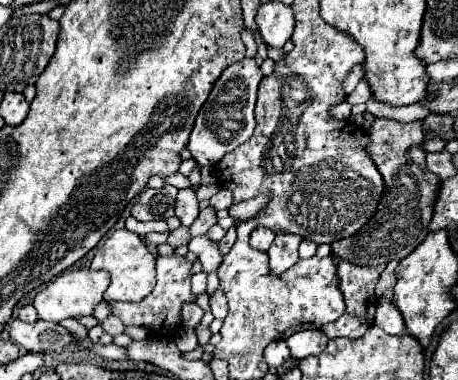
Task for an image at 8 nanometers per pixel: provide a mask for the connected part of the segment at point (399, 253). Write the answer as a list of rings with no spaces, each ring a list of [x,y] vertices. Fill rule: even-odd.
[[[375,118],[373,124],[367,130],[369,134],[369,156],[373,158],[377,170],[383,176],[383,198],[379,200],[377,212],[373,214],[373,218],[369,218],[369,222],[353,236],[337,240],[331,244],[331,256],[335,258],[345,258],[345,262],[357,262],[357,266],[379,266],[379,264],[389,264],[391,260],[403,260],[405,256],[409,256],[409,252],[413,252],[421,240],[425,240],[427,232],[429,232],[429,222],[433,218],[433,202],[437,198],[437,190],[441,186],[441,178],[435,176],[431,170],[427,170],[425,166],[425,150],[419,148],[425,142],[425,134],[421,128],[421,122],[411,122],[411,124],[401,124],[395,120],[385,120],[385,118]]]

